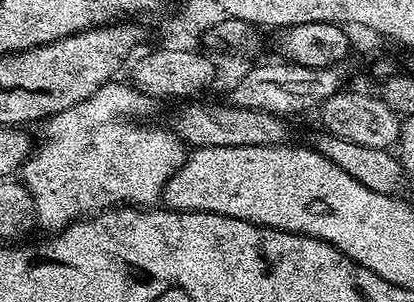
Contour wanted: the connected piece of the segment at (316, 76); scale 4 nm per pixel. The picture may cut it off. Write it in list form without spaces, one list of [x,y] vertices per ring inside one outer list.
[[[289,62],[278,64],[258,64],[250,68],[234,84],[228,96],[229,103],[241,108],[264,110],[274,112],[277,116],[294,118],[297,112],[310,112],[317,109],[332,94],[336,94],[343,87],[342,79],[345,78],[345,67],[313,68],[300,66]]]

